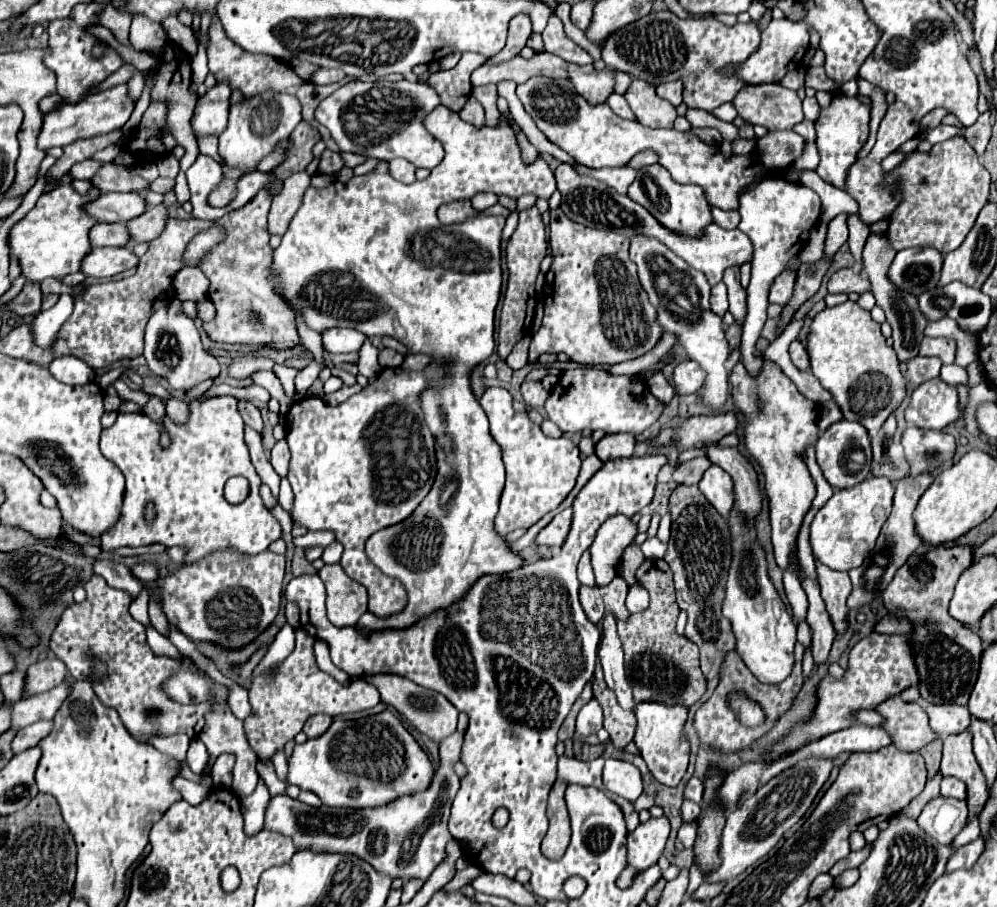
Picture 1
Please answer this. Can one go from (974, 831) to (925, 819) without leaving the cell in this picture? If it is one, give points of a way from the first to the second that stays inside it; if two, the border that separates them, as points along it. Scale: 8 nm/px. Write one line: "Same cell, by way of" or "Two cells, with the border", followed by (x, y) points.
Two cells, with the border (950, 845), (952, 843), (952, 840), (954, 840), (954, 838), (966, 827), (967, 819)

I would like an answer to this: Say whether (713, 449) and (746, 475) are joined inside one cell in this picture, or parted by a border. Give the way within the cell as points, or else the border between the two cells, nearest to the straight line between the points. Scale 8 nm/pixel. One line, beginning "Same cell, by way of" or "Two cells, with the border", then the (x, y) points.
Same cell, by way of (731, 464)

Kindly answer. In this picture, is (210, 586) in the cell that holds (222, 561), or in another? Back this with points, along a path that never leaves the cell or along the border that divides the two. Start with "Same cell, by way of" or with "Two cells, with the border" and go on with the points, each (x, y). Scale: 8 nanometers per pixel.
Same cell, by way of (218, 576)

